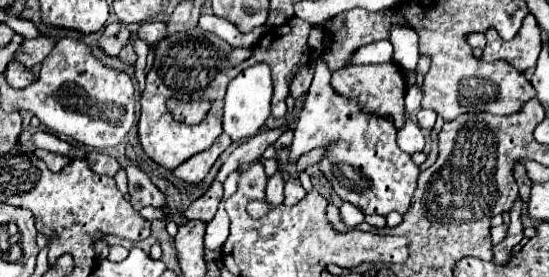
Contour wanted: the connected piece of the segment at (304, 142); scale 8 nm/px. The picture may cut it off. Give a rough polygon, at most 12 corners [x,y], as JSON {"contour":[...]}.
{"contour":[[318,58],[290,160],[364,214],[406,214],[420,168]]}

